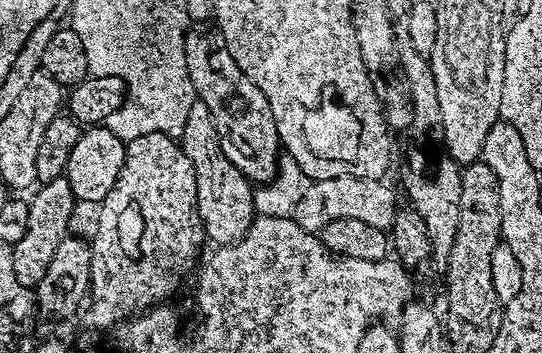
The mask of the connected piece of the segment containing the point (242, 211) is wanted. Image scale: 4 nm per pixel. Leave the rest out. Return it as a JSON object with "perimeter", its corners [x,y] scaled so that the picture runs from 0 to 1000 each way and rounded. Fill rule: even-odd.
{"perimeter":[[[360,286],[349,317],[349,340],[334,374],[334,411],[341,442],[349,442],[363,510],[363,589],[375,626],[376,666],[404,697],[419,697],[448,674],[474,615],[467,527],[404,416],[393,329],[371,286]]]}

